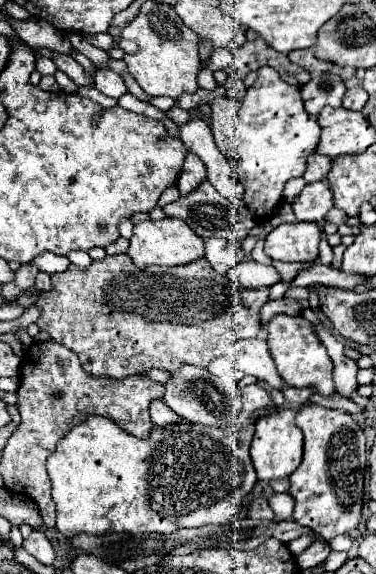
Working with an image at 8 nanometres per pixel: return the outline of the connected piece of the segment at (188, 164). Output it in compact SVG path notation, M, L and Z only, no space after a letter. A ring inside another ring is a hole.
M188 152L186 154L186 160L184 160L182 174L180 174L178 184L176 184L178 190L180 190L180 194L186 196L186 194L194 192L204 180L206 180L206 168L204 168L202 160L196 154Z

